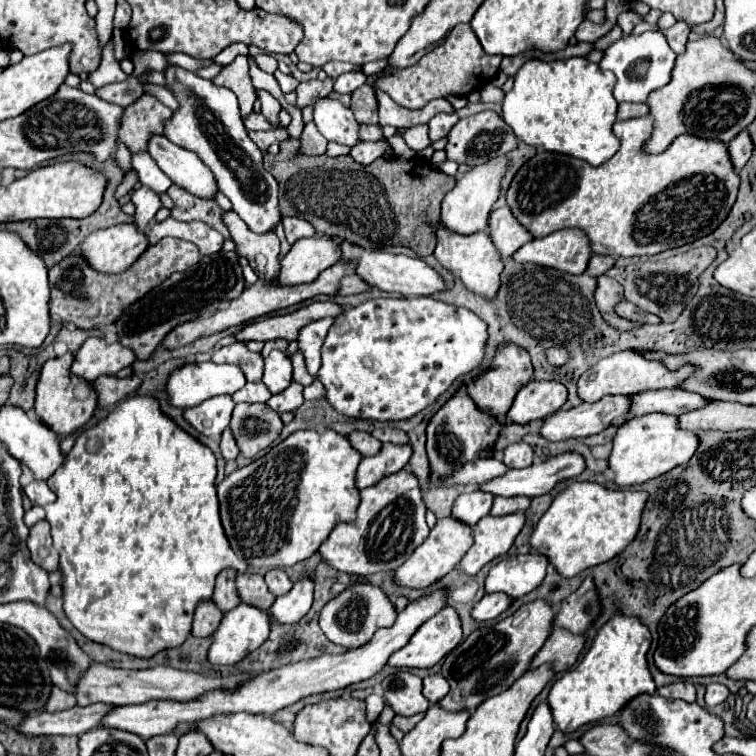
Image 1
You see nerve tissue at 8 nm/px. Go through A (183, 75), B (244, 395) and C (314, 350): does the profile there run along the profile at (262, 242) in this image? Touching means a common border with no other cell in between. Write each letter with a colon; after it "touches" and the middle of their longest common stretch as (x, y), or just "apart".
A: touches (249, 227)
B: apart
C: apart

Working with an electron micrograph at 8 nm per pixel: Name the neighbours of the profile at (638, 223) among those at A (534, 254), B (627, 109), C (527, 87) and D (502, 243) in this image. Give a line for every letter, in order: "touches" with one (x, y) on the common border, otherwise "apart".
A: touches (570, 227)
B: touches (632, 118)
C: touches (585, 160)
D: touches (519, 221)

